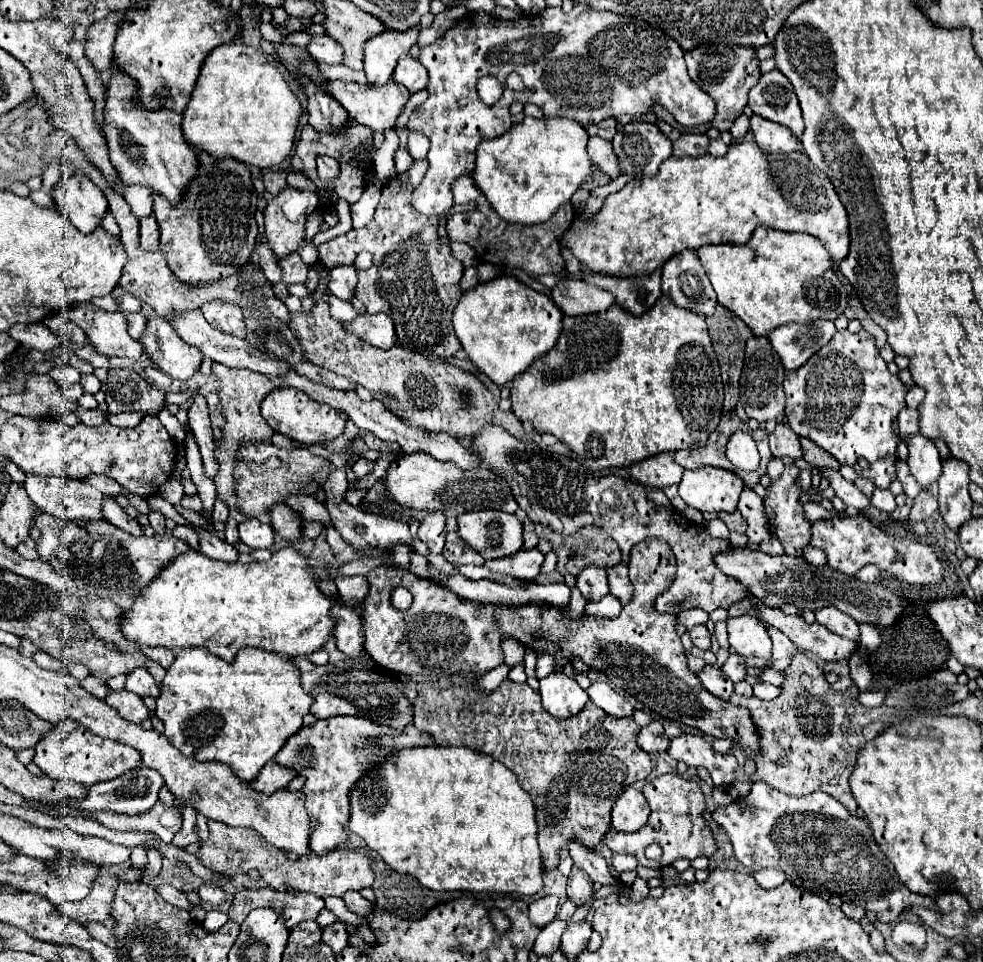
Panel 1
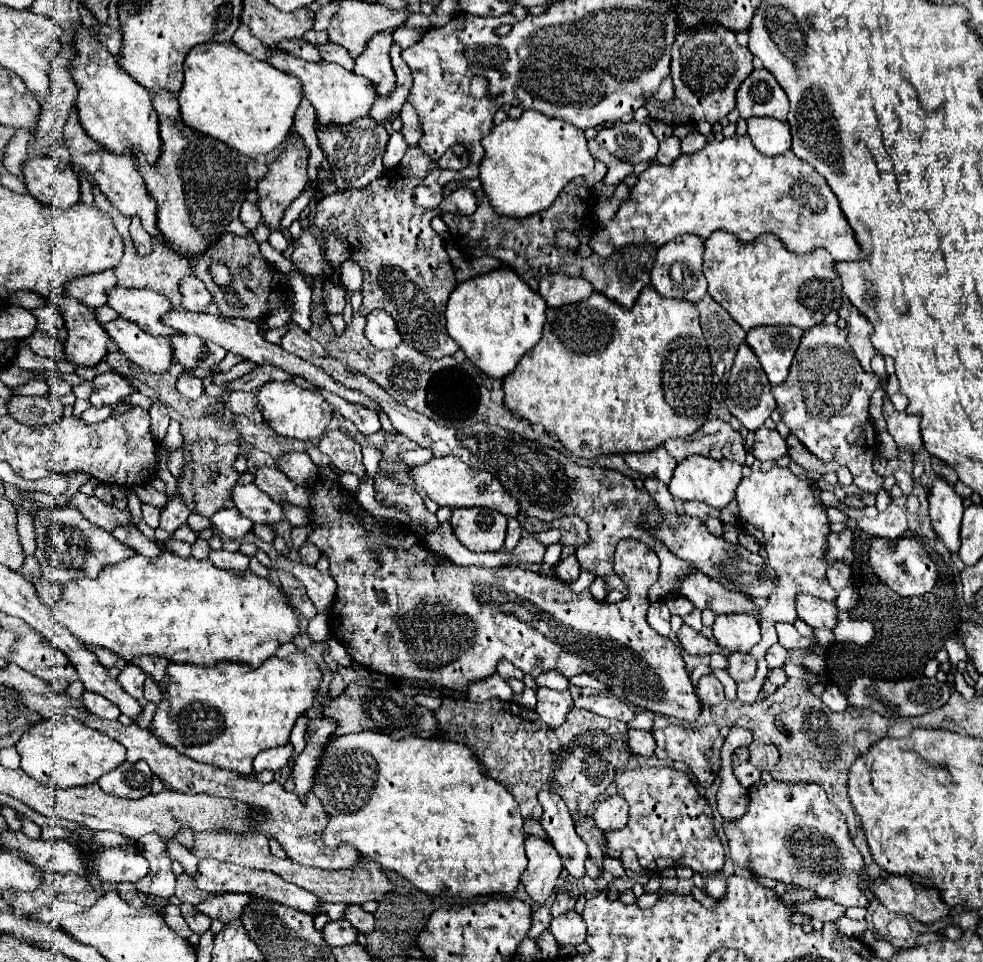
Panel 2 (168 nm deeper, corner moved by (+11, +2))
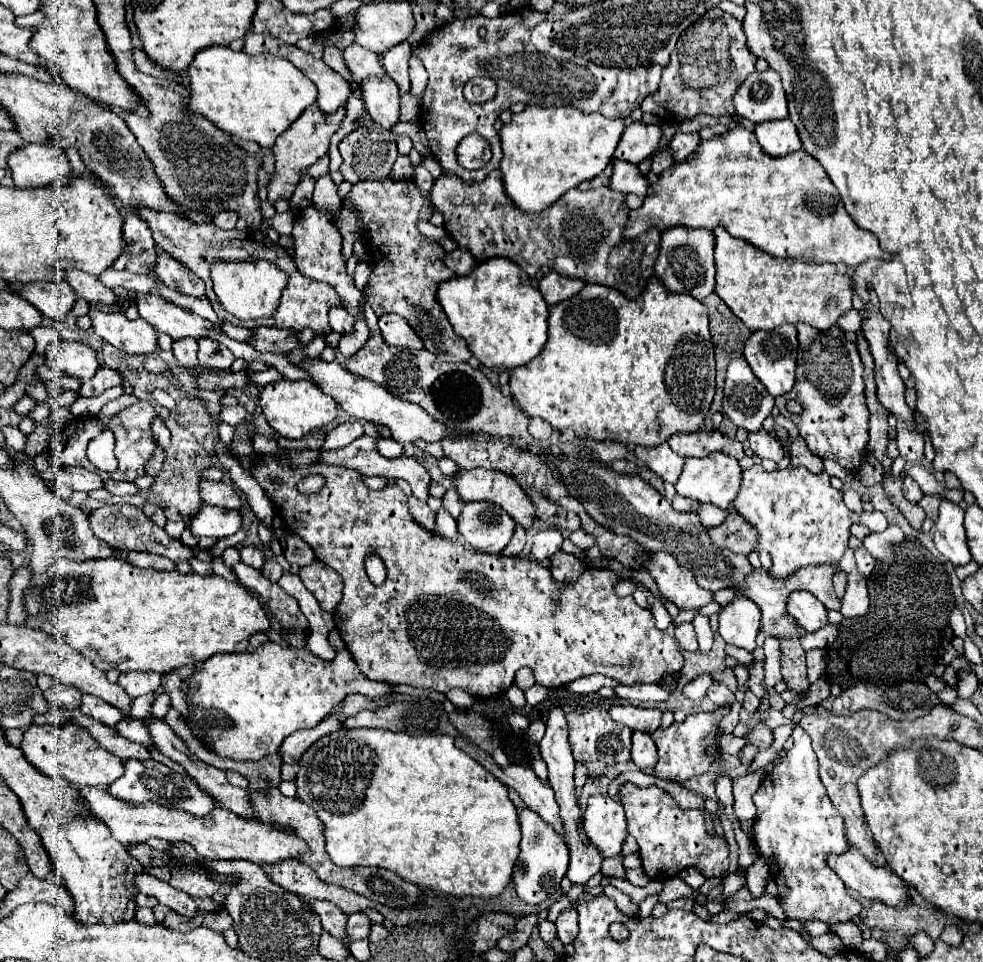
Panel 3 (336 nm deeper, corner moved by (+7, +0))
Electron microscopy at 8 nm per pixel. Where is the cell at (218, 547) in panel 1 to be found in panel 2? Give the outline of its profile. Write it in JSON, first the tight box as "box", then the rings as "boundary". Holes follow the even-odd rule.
{"box":[209,550,249,576],"boundary":[[[225,550],[211,551],[209,559],[215,566],[227,568],[227,570],[235,572],[237,576],[243,576],[249,570],[249,558],[243,556],[241,552],[225,552]]]}

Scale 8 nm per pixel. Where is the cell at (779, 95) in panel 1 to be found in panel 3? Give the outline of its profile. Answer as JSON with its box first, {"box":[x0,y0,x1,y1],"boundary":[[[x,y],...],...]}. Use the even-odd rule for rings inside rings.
{"box":[735,70,787,122],"boundary":[[[775,70],[753,72],[735,92],[735,114],[751,122],[783,120],[787,118],[787,96]]]}

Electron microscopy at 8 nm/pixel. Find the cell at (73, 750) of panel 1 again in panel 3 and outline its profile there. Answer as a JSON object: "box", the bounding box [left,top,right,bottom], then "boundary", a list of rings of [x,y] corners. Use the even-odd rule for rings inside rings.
{"box":[21,722,125,786],"boundary":[[[71,722],[55,724],[55,726],[35,726],[31,724],[21,742],[21,750],[25,758],[43,774],[65,778],[71,786],[109,786],[125,772],[125,762],[107,752],[99,742],[89,734],[87,728]]]}

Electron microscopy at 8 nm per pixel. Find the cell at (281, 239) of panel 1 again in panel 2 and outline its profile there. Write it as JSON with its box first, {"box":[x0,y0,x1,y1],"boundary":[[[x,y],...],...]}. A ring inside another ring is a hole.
{"box":[257,130,309,230],"boundary":[[[291,130],[289,140],[279,154],[279,158],[269,166],[269,172],[259,180],[257,192],[259,192],[259,210],[263,214],[263,224],[267,224],[271,230],[279,228],[279,222],[283,218],[285,208],[303,192],[309,176],[307,176],[307,162],[309,162],[309,148],[305,146],[299,132]]]}

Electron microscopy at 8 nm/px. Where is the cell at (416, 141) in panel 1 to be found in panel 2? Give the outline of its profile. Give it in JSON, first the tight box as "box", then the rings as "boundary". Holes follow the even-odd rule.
{"box":[399,102,421,146],"boundary":[[[411,102],[403,104],[399,118],[403,120],[401,134],[405,136],[405,142],[409,146],[417,146],[417,142],[421,138],[421,122],[419,122],[419,116],[417,116],[417,112],[415,112],[415,108],[413,108]]]}

